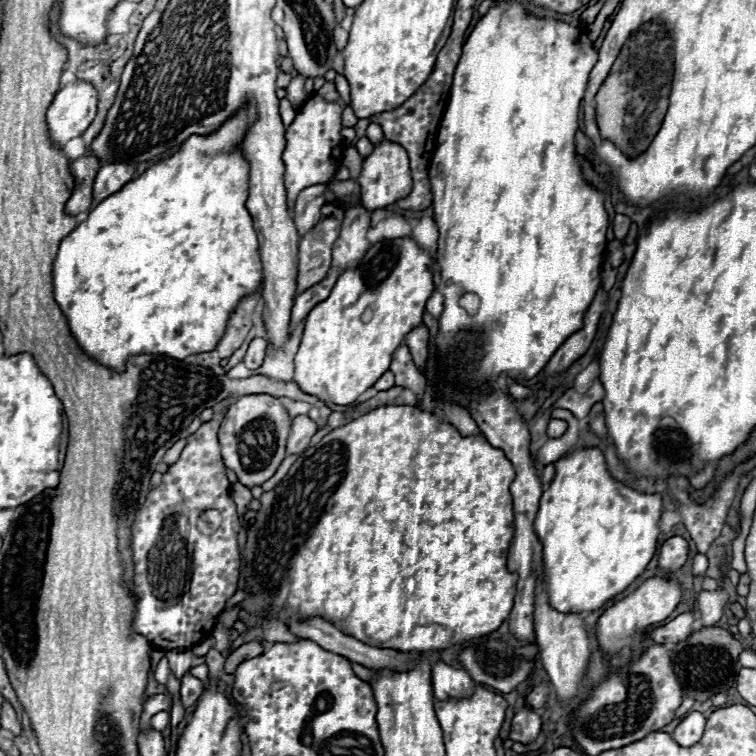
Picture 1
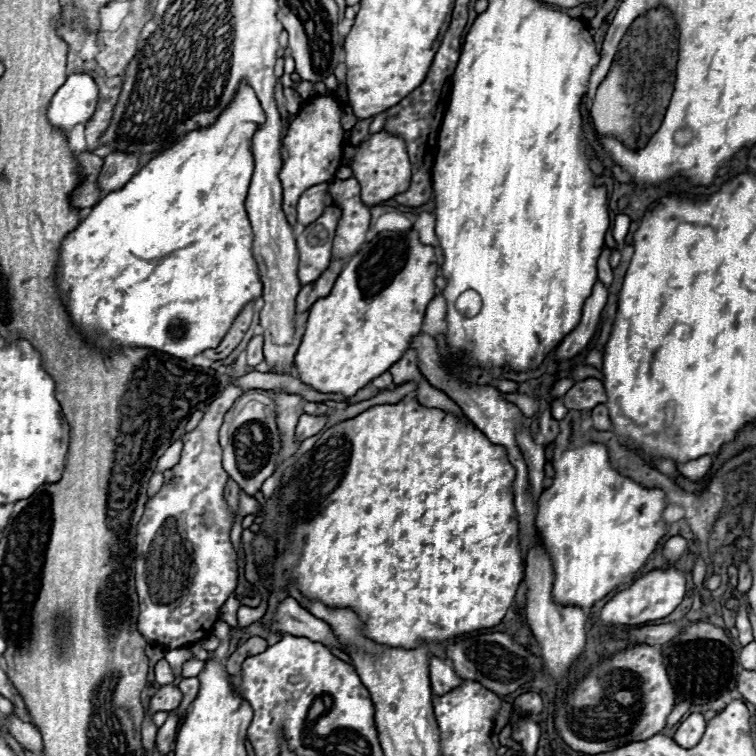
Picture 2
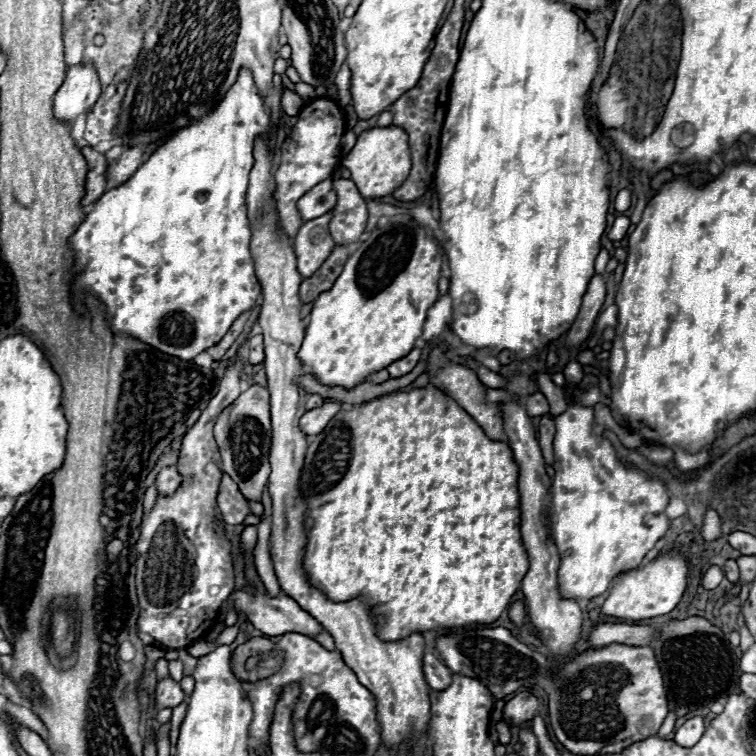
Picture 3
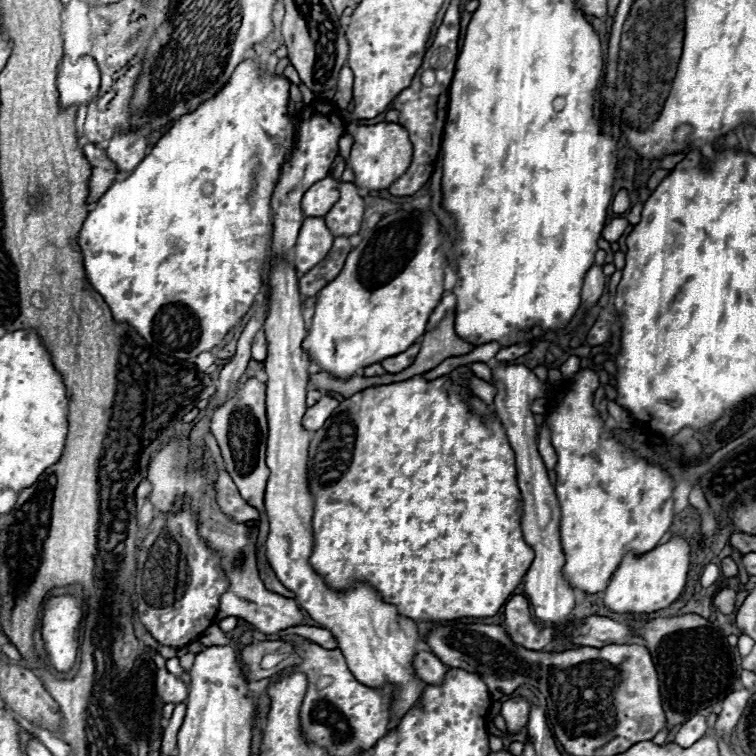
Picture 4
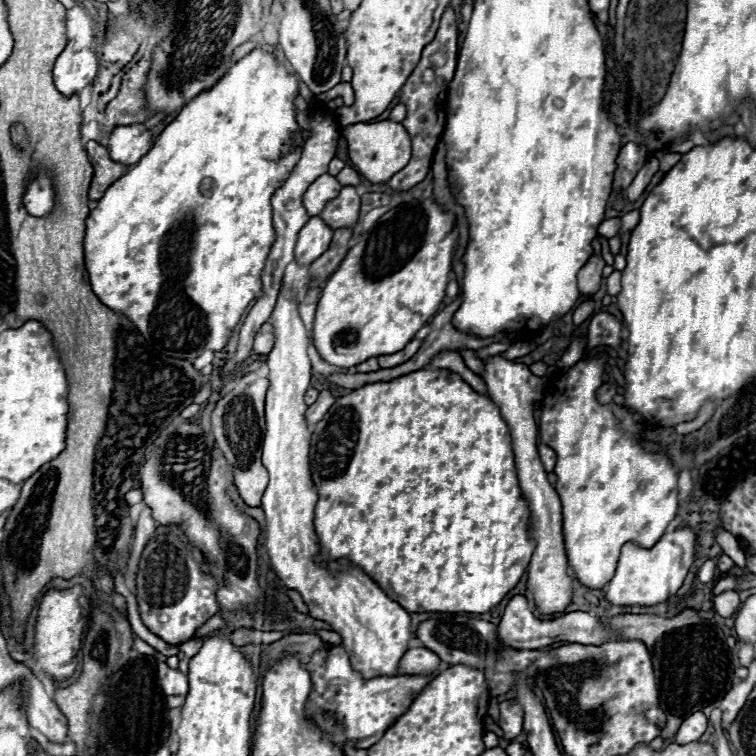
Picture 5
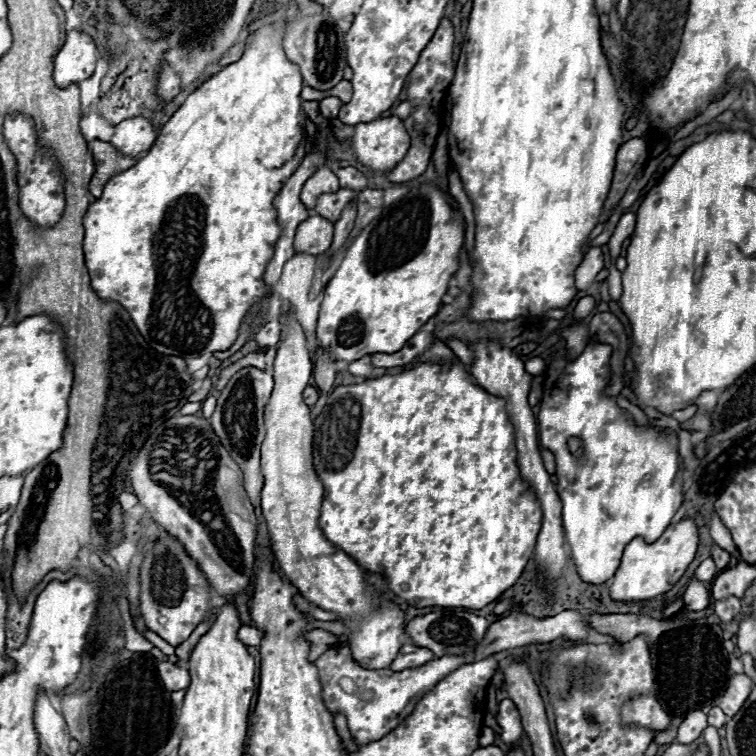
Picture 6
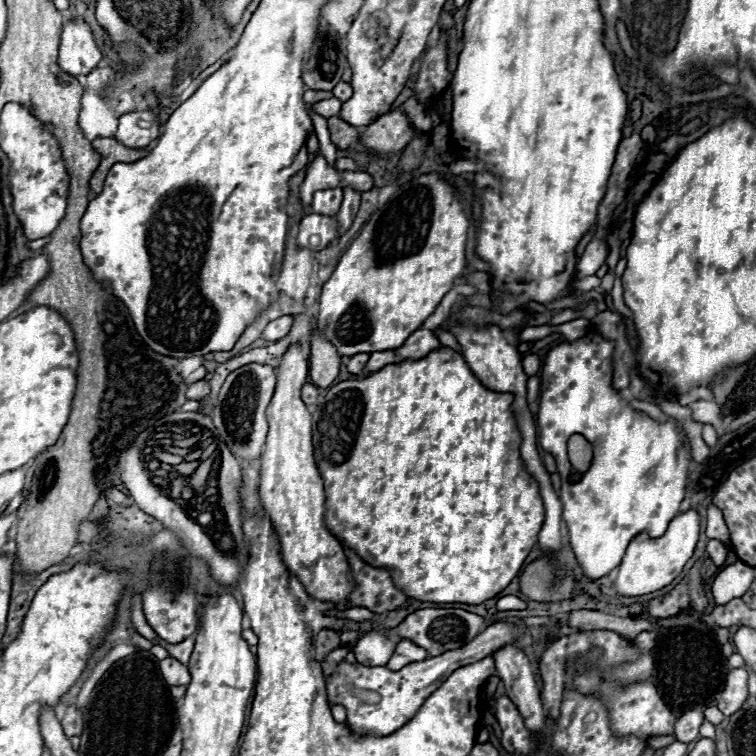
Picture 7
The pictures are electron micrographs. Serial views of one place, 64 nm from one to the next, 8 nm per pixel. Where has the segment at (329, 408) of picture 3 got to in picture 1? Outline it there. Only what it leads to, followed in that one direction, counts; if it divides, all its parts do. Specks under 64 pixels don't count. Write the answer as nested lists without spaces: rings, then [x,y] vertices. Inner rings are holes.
[[[296,416],[292,422],[292,432],[290,432],[288,444],[286,444],[286,456],[302,454],[308,448],[316,430],[318,430],[316,424],[308,416]]]

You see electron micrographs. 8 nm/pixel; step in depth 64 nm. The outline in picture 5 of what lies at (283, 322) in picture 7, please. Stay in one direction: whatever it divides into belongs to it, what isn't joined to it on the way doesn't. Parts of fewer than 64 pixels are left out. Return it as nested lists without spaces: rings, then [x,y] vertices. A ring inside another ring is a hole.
[[[266,322],[266,324],[258,330],[258,334],[256,334],[256,338],[254,338],[254,352],[256,352],[256,356],[266,356],[266,354],[272,350],[272,344],[274,344],[274,330],[272,330],[272,326]]]

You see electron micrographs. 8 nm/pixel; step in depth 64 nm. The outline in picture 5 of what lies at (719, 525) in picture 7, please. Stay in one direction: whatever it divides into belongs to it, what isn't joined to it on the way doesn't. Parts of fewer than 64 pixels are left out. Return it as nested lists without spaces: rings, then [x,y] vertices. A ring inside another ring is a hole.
[[[718,528],[718,536],[716,536],[716,540],[718,540],[718,544],[722,546],[722,550],[736,562],[738,568],[746,568],[746,554],[744,554],[744,550],[738,546],[736,536],[732,536],[730,532]]]

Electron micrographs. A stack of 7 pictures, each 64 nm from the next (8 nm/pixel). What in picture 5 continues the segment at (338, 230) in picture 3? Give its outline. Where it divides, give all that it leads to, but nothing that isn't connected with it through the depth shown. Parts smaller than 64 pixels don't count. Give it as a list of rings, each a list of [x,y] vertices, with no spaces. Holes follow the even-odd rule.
[[[344,186],[340,196],[330,200],[322,210],[320,218],[332,228],[354,228],[360,214],[360,196],[356,194],[354,186]]]

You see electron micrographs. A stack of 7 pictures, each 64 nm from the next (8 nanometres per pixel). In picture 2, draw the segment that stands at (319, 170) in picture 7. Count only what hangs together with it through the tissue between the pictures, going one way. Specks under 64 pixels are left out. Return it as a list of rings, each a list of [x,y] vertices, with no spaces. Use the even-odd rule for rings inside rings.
[[[328,182],[308,188],[298,200],[298,208],[296,208],[298,210],[298,224],[306,228],[316,218],[320,218],[324,208],[330,204],[332,204],[332,198],[328,194]]]

